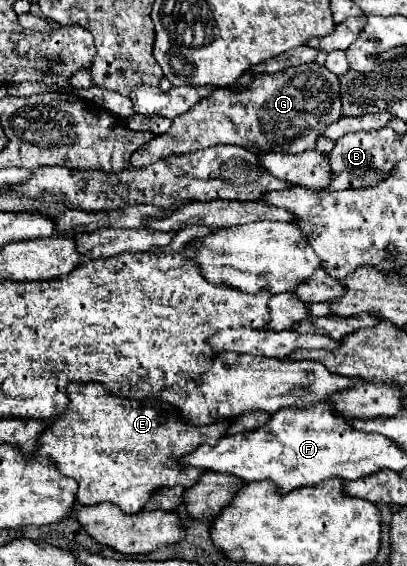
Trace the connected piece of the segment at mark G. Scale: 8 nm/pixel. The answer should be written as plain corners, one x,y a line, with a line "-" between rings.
308,63
300,67
288,67
280,73
264,73
254,77
248,89
234,93
226,87
218,87
212,95
200,101
192,111
178,115
172,127
164,135
152,137
136,157
130,159
132,167
146,167
158,159
172,155
184,155
198,149
214,147
218,143
238,145
254,155
270,151
302,153
316,147
320,131
340,119
340,83
334,73
324,65

